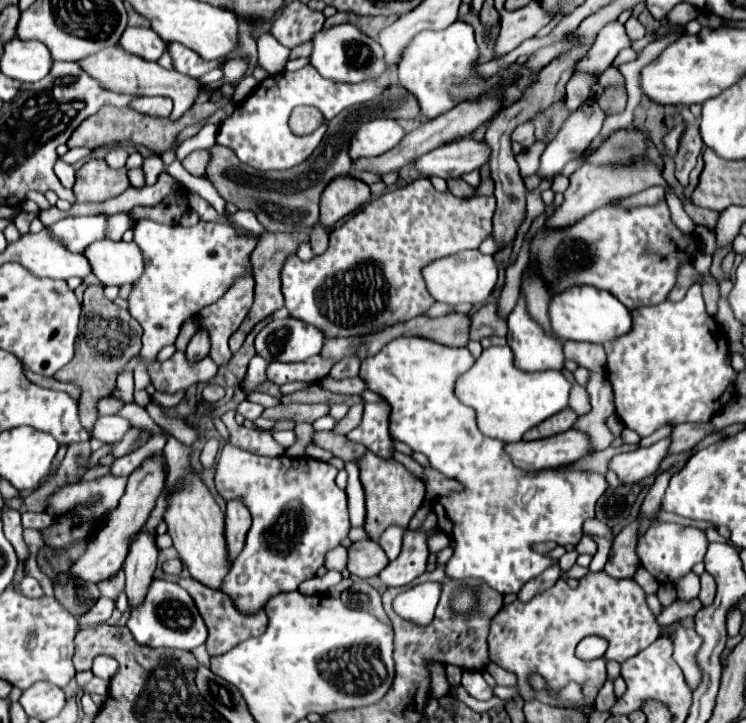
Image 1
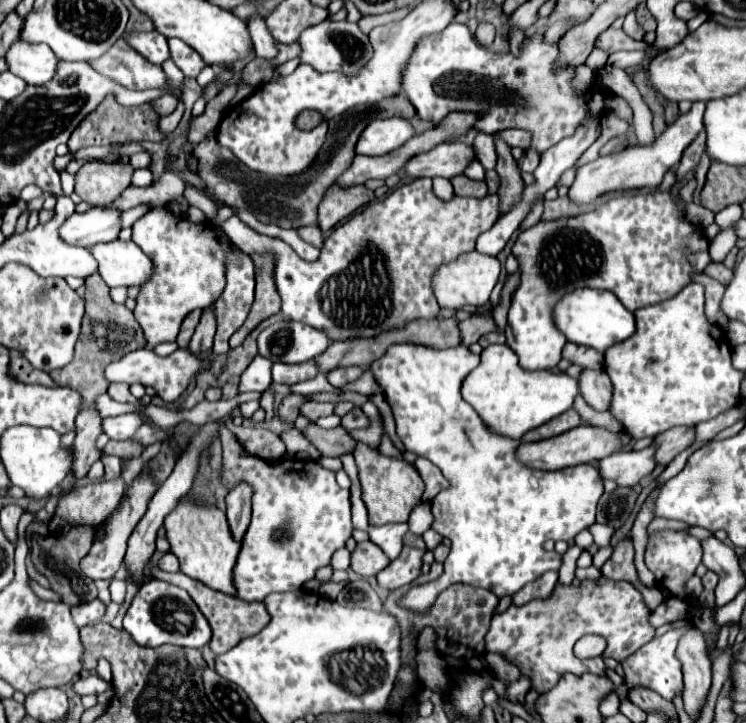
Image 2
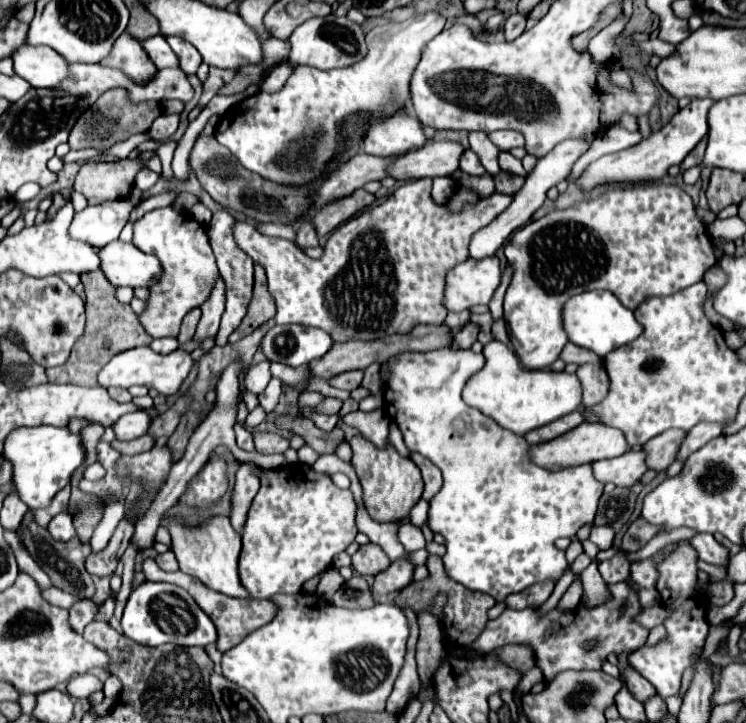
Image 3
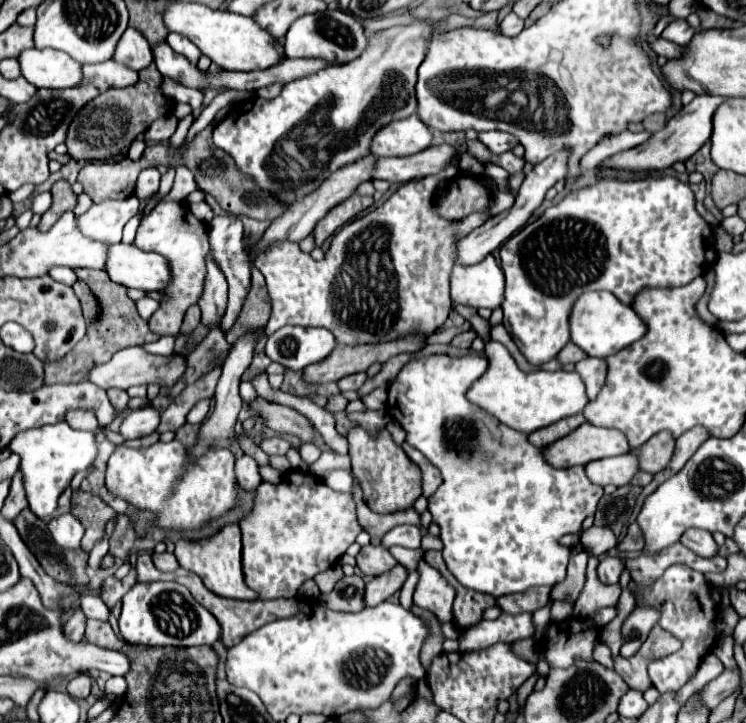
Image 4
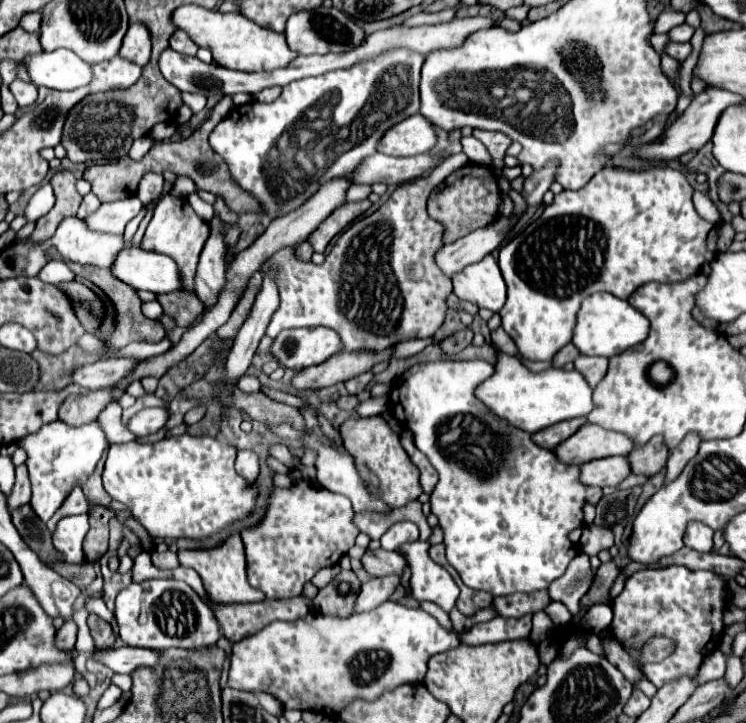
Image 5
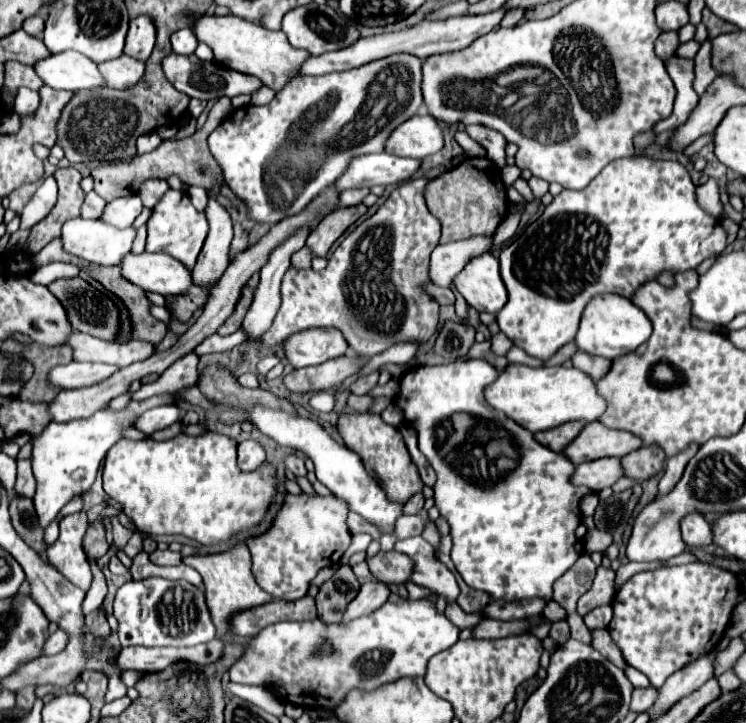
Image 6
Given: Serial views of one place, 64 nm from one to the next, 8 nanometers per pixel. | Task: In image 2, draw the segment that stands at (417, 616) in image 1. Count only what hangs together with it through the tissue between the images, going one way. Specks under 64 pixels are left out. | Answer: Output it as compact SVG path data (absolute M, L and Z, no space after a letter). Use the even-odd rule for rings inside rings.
M394 344L380 360L374 360L368 366L390 404L396 420L396 434L404 442L406 450L428 458L450 480L450 490L442 490L432 500L434 518L436 514L440 516L440 522L434 520L432 528L438 534L450 538L452 550L444 562L444 574L438 580L412 586L408 594L398 600L398 604L410 612L428 612L436 602L438 594L446 590L446 586L456 582L482 586L502 598L516 594L524 584L534 582L544 572L558 570L562 564L562 556L556 552L544 552L542 544L546 540L572 542L578 532L594 524L597 504L604 492L602 478L592 464L580 464L556 472L532 470L522 466L514 456L514 450L520 440L510 440L506 436L496 436L488 432L476 410L460 396L462 380L478 366L478 362L480 356L472 354L466 346L438 350L420 344Z

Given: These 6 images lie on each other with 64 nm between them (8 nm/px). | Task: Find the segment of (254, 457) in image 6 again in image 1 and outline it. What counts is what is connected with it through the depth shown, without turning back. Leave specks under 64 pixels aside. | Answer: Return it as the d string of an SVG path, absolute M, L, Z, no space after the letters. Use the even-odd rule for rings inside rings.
M230 500L228 510L226 510L226 526L224 526L224 538L228 544L230 560L234 560L242 552L248 528L250 528L248 510L238 500Z

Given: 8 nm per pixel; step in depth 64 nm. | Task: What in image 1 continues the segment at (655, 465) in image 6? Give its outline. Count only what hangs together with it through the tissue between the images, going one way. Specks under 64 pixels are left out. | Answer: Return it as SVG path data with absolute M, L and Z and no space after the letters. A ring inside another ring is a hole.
M704 422L704 424L676 424L674 430L672 430L670 454L680 454L684 450L694 448L708 434L710 434L708 422Z

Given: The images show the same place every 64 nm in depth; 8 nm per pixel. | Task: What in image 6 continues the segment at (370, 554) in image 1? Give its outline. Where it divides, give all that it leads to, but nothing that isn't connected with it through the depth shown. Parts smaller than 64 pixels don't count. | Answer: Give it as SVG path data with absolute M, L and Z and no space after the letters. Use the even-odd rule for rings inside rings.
M380 550L374 558L368 558L366 562L372 576L384 580L386 584L404 584L412 576L412 560L396 550L390 552Z

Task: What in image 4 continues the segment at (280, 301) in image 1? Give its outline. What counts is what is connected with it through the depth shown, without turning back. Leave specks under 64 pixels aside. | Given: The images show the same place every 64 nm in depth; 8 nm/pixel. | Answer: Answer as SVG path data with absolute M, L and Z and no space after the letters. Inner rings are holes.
M258 268L252 270L252 288L250 294L244 302L244 308L240 312L240 318L232 326L232 330L226 334L228 342L236 342L248 328L260 328L268 322L270 316L270 302L268 302L268 292L264 284L264 276Z

